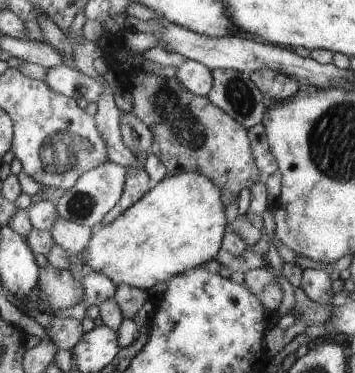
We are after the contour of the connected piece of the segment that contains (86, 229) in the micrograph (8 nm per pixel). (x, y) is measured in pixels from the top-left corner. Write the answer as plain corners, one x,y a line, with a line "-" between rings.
59,217
53,222
50,232
54,241
67,253
81,257
94,231
89,226
81,226

